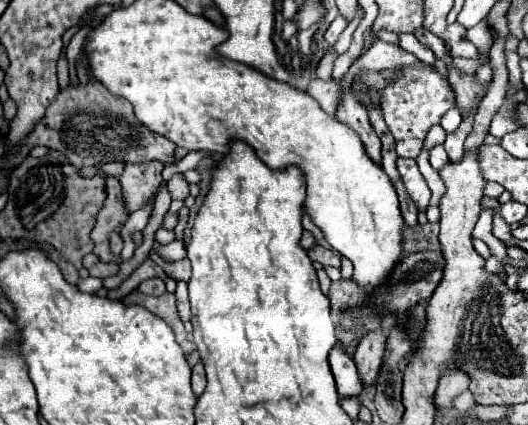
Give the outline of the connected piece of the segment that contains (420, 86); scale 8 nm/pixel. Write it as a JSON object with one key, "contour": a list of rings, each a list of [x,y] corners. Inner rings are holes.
{"contour":[[[429,64],[419,66],[405,66],[397,80],[383,90],[381,104],[383,104],[383,118],[395,138],[397,154],[403,158],[417,158],[425,134],[433,124],[441,120],[441,116],[453,106],[455,92],[449,82]]]}

